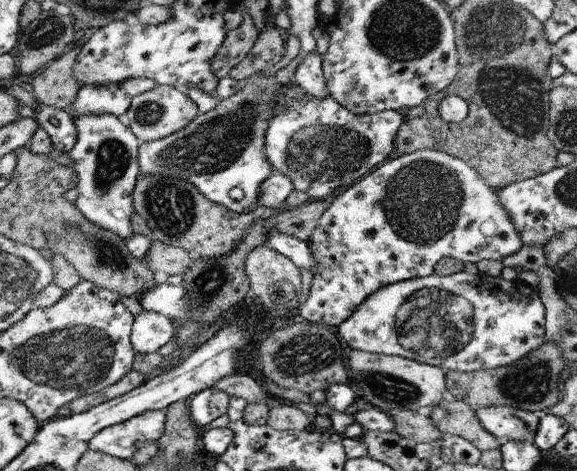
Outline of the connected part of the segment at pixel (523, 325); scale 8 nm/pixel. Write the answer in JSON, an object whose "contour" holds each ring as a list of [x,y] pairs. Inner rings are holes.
{"contour":[[[459,271],[444,277],[431,274],[382,286],[369,294],[344,321],[339,322],[334,331],[339,336],[339,339],[343,339],[345,344],[351,349],[383,354],[385,356],[400,356],[401,358],[439,367],[443,371],[477,372],[477,370],[489,370],[491,368],[499,368],[499,366],[507,366],[507,364],[523,358],[531,350],[539,348],[544,342],[544,314],[543,302],[539,300],[535,288],[527,285],[527,283],[519,279],[507,281],[500,276],[492,277],[479,272],[468,274],[467,272]]]}

